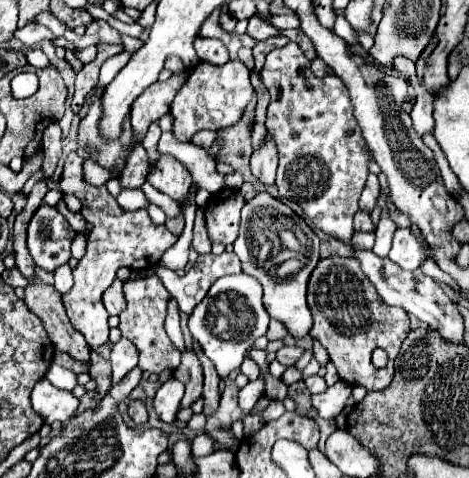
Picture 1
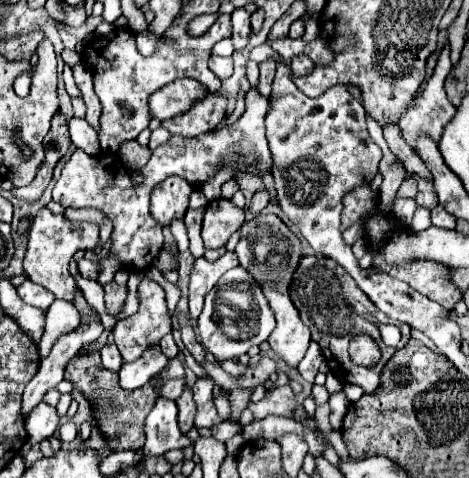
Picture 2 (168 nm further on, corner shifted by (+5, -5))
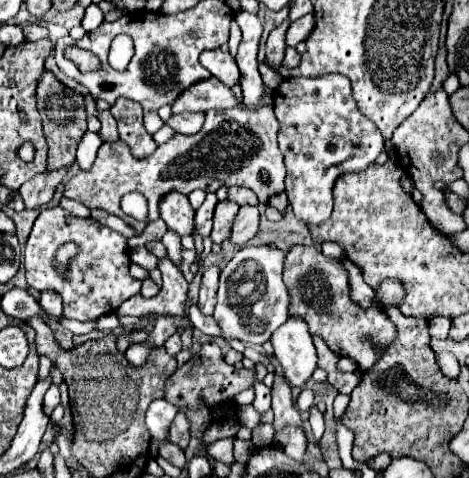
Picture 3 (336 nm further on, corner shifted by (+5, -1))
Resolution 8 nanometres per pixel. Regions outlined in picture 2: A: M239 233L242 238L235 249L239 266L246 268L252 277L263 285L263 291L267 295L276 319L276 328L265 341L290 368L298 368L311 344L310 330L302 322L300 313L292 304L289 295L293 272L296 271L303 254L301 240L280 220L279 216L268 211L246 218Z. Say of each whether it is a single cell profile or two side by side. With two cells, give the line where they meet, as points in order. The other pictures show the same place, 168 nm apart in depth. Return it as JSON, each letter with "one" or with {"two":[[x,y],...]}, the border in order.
{"A":"one"}

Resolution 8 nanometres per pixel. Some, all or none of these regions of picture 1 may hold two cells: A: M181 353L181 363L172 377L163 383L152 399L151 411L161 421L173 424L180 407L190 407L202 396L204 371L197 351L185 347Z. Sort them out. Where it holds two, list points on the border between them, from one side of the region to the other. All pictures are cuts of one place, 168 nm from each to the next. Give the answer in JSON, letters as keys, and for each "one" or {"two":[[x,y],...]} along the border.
{"A":{"two":[[172,376],[183,385],[180,406]]}}

